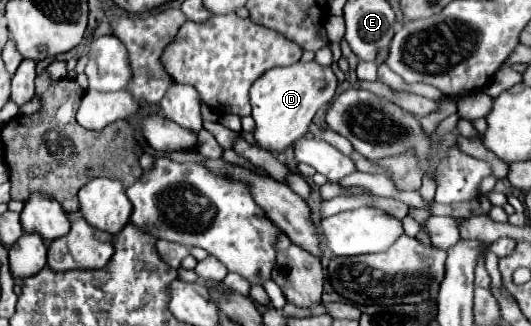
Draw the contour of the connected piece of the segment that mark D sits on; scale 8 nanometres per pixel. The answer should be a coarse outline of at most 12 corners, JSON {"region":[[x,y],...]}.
{"region":[[315,61],[251,87],[253,137],[283,153],[307,135],[337,77]]}

